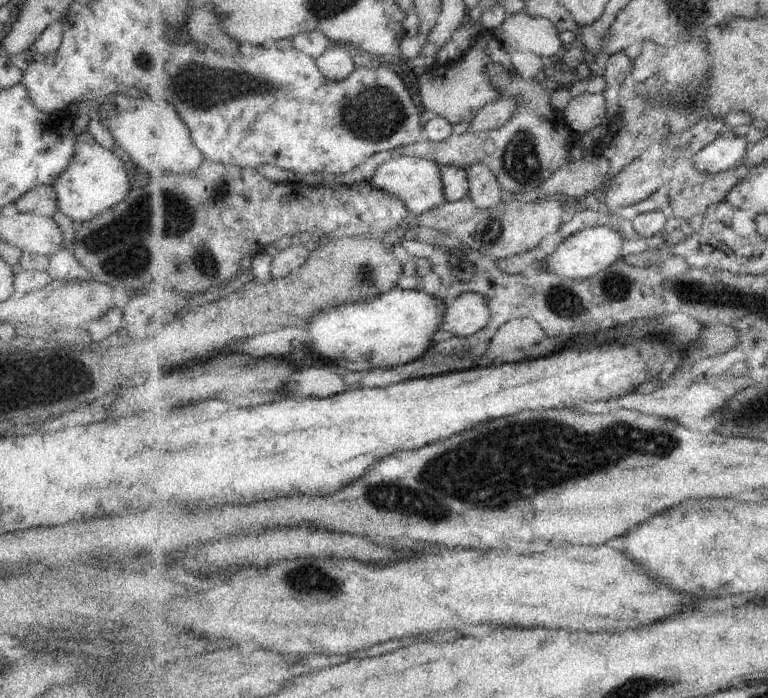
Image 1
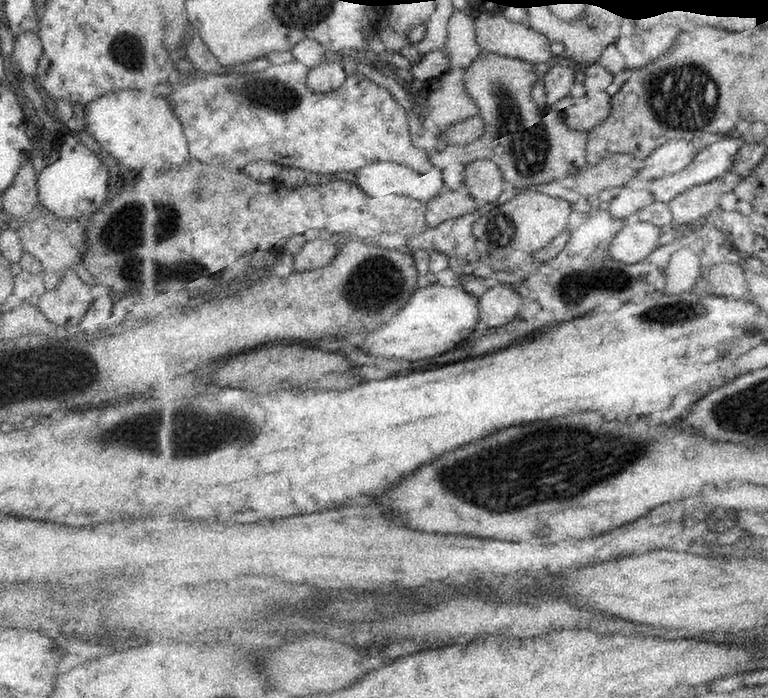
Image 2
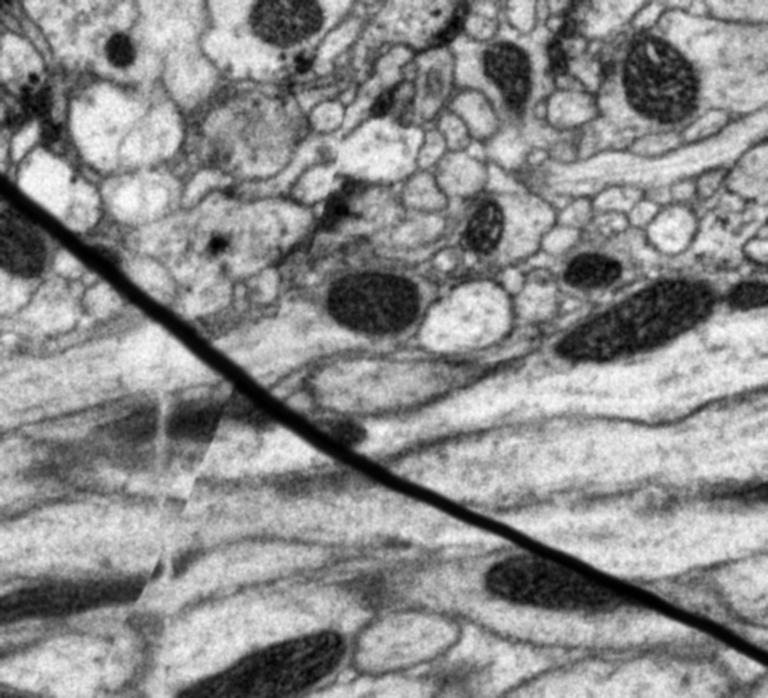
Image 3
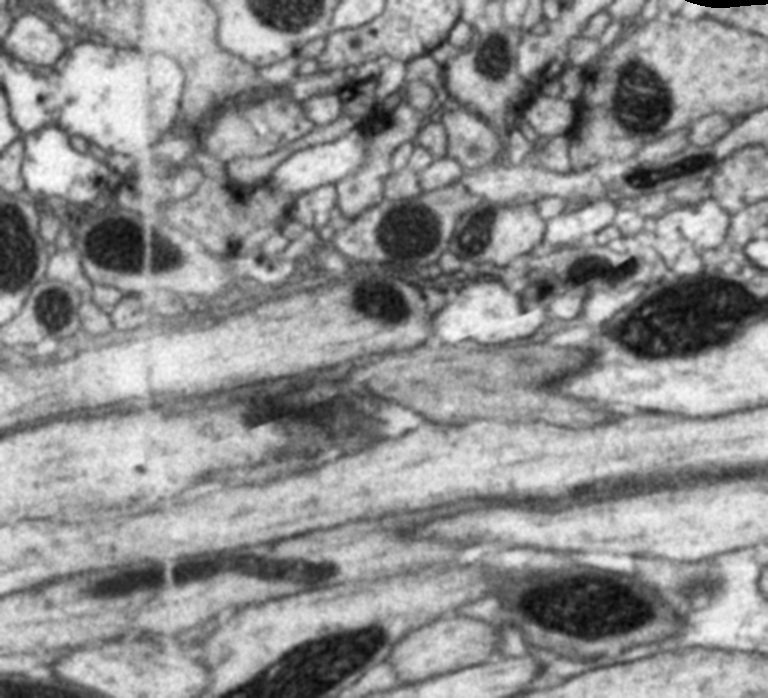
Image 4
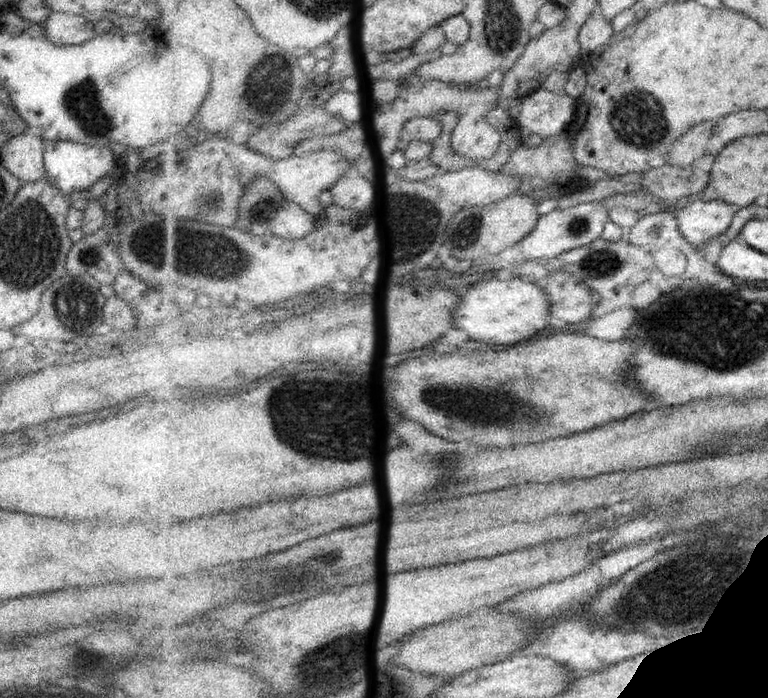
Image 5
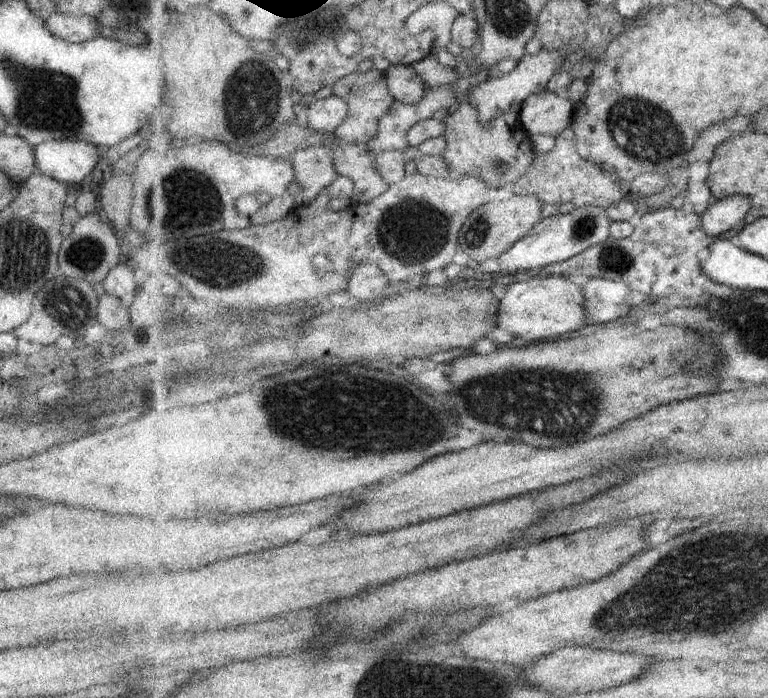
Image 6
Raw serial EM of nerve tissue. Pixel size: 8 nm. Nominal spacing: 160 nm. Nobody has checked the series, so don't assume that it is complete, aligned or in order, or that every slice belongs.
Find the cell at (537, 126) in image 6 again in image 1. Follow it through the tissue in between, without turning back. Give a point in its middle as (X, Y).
(585, 113)

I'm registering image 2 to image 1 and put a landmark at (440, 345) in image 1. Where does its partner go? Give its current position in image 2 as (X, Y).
(448, 341)

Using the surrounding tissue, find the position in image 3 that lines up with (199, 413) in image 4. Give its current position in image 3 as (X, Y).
(218, 399)

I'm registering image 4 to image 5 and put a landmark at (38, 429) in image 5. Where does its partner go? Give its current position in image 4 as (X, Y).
(21, 434)

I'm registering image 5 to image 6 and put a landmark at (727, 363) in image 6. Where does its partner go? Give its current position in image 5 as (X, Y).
(722, 363)

